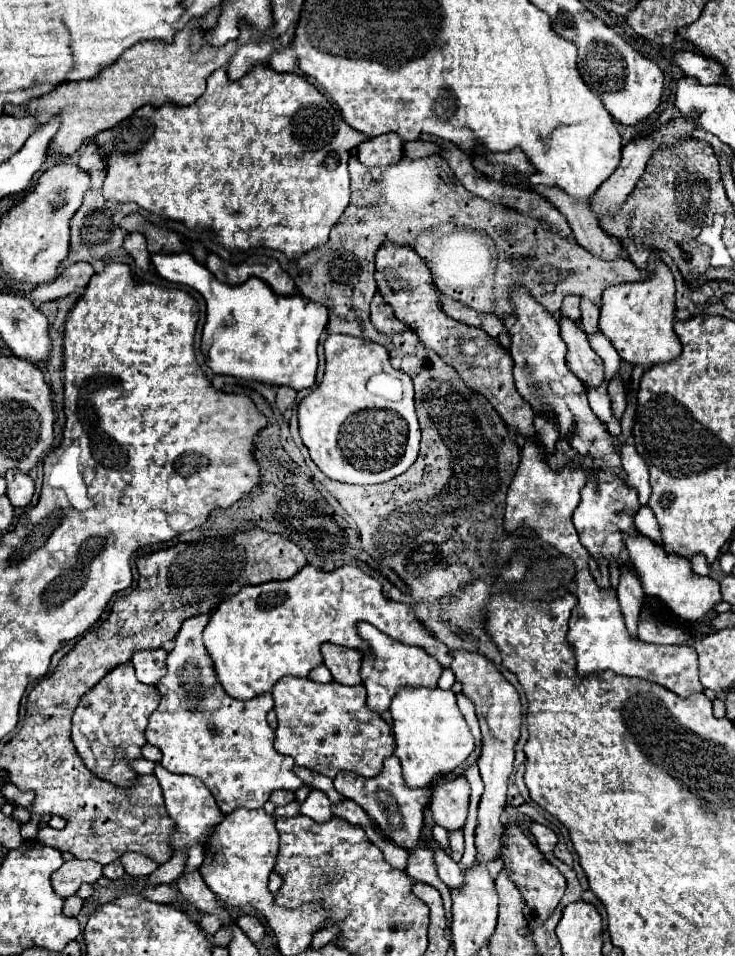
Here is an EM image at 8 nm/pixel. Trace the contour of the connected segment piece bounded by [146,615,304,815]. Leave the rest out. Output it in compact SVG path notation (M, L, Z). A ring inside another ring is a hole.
M210 615L186 619L174 639L174 649L166 657L168 673L158 681L162 695L158 709L148 719L146 739L162 751L160 765L170 773L198 777L214 795L220 811L228 815L240 807L258 809L276 789L296 791L302 779L292 773L294 759L274 749L274 731L266 715L272 709L272 695L248 701L226 695L218 683L210 653L202 643L202 631Z

